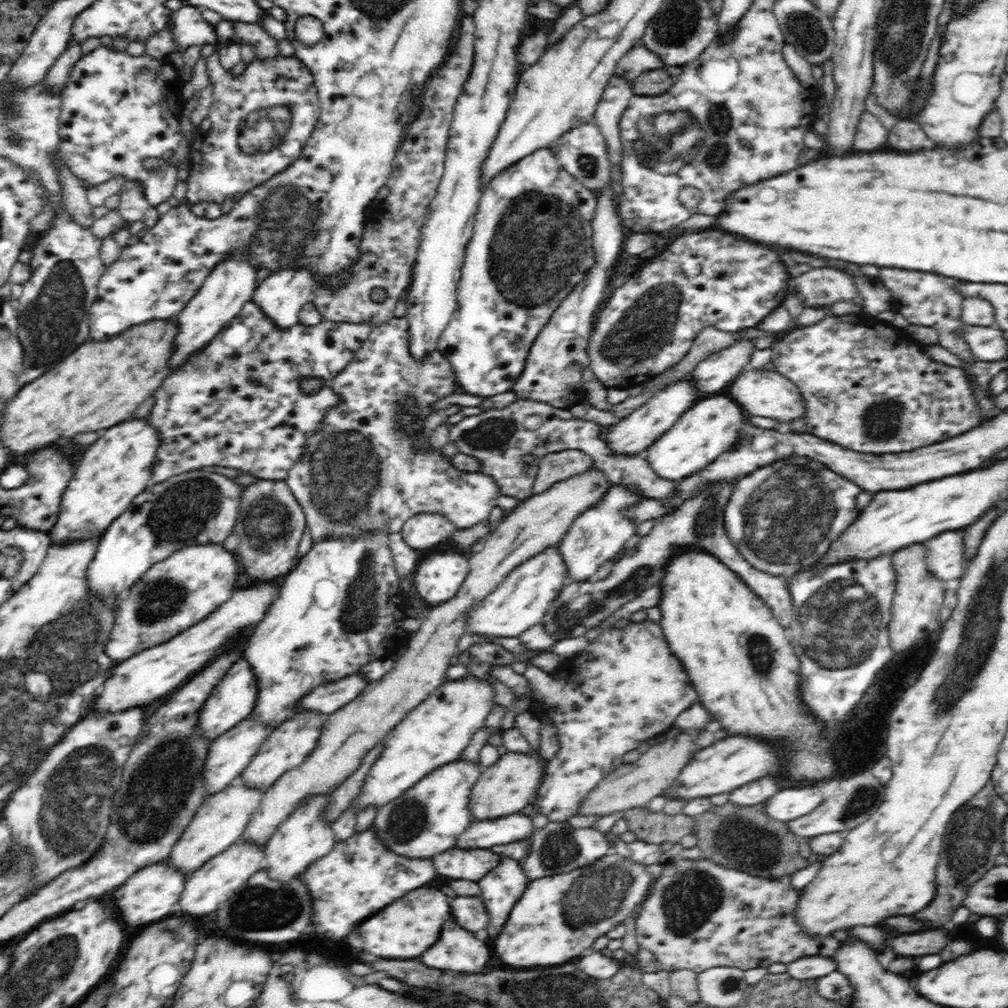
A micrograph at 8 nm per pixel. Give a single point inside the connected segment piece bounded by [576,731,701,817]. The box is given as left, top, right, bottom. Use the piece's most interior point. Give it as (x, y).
(633, 785)

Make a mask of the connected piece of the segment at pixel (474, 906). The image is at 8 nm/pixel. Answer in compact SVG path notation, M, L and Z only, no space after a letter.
M478 895L474 896L458 896L452 900L452 912L456 916L456 922L462 928L476 932L488 926L488 912L482 904L482 898Z

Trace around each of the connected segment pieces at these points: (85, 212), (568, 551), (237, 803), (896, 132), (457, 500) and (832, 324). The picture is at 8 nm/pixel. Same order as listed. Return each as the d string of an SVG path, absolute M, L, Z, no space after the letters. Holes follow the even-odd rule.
M65 163L58 168L58 181L62 185L62 207L66 207L76 223L91 228L95 218L92 213L93 206L87 199L87 189Z
M610 483L608 492L602 496L602 500L592 506L590 510L582 512L568 529L558 544L559 552L564 558L566 569L568 569L569 581L587 581L608 560L614 559L623 548L626 540L636 534L635 520L627 518L625 513L631 508L643 502L645 497L633 490L623 488Z
M238 776L223 791L208 796L172 848L167 859L170 861L170 865L174 865L188 878L213 856L224 852L224 849L227 849L231 844L238 843L240 836L243 835L244 829L250 822L250 818L252 818L252 814L260 806L264 794L262 789L252 789L248 785L244 785Z
M903 116L898 119L895 126L888 131L888 144L896 150L904 150L904 152L916 152L916 150L924 150L924 144L926 144L926 150L933 149L934 144L928 142L926 138L929 138L922 126L917 121L911 121L907 119L907 116Z
M394 317L388 322L382 323L380 326L373 327L368 335L368 338L362 343L360 350L355 352L354 358L351 362L348 362L348 366L340 372L338 376L332 379L332 389L338 393L340 402L336 406L330 408L327 414L324 414L324 420L322 420L322 427L318 432L314 432L306 444L303 454L300 456L300 460L295 464L294 467L288 471L287 484L290 491L294 494L300 507L304 510L306 516L307 530L312 536L314 544L322 542L324 537L337 537L338 535L367 535L376 529L382 529L384 533L390 532L390 534L402 530L403 525L406 524L412 516L416 514L422 514L422 512L430 512L431 514L442 514L447 520L450 520L456 528L466 529L479 524L480 522L486 521L492 512L493 508L498 507L498 498L500 498L500 489L498 485L494 483L491 476L484 474L481 470L475 473L466 473L464 471L456 470L451 465L451 458L442 457L440 450L432 450L428 443L423 446L422 449L415 451L413 443L418 439L420 431L423 428L424 419L431 414L431 405L442 397L448 396L449 394L459 392L457 386L457 380L451 364L441 355L441 352L436 349L432 354L428 354L426 359L414 359L409 353L409 336L408 336L408 321L405 317ZM414 399L416 405L420 407L420 420L414 420L410 422L408 426L401 426L397 422L397 412L405 405L406 401Z
M830 314L816 324L794 327L792 330L783 333L770 346L772 349L770 361L773 361L775 370L780 375L791 380L801 392L805 408L805 425L802 432L812 433L822 440L832 442L854 452L870 452L870 454L882 455L884 452L908 452L911 451L908 448L917 449L918 447L939 443L953 436L958 436L960 433L966 432L968 429L980 424L982 411L980 411L980 407L976 403L976 395L974 395L972 381L970 381L968 372L960 367L948 366L940 363L940 361L934 361L932 356L928 355L928 346L921 346L919 343L915 343L905 331L896 329L892 324L884 324L884 321L878 322L878 318L874 320L874 317L870 315L836 316Z

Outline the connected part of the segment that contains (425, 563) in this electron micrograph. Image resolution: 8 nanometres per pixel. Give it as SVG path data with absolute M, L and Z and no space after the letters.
M445 547L442 552L432 552L428 558L422 558L412 574L413 587L418 594L427 602L427 607L450 600L459 591L462 581L466 578L470 568L467 554Z

